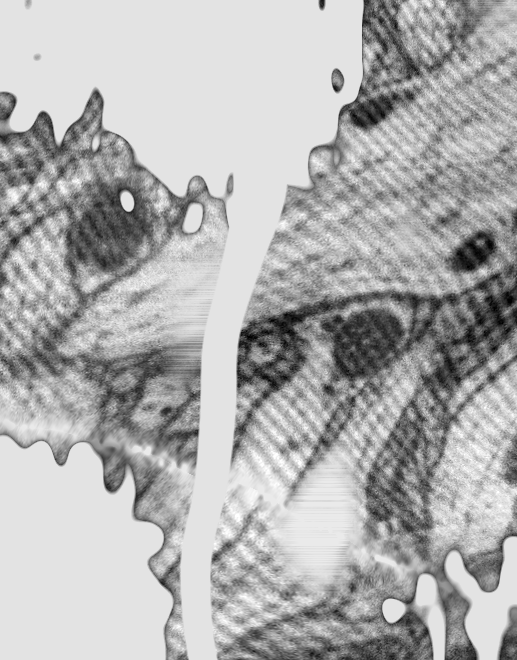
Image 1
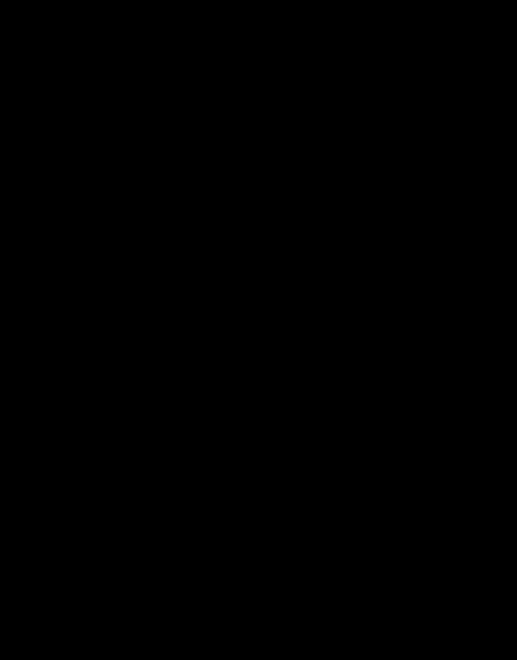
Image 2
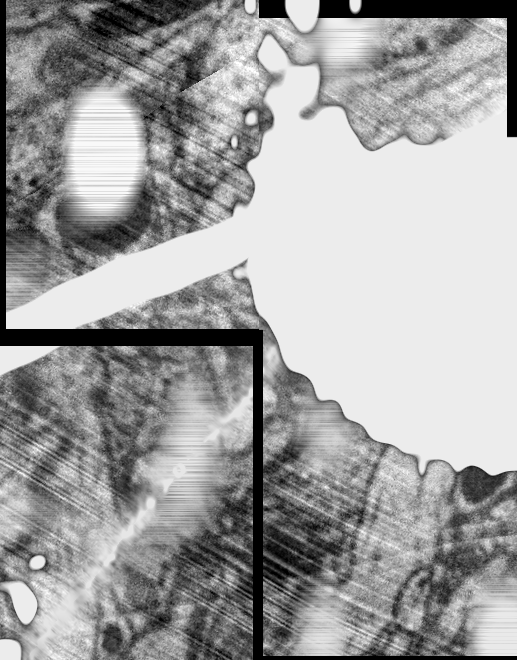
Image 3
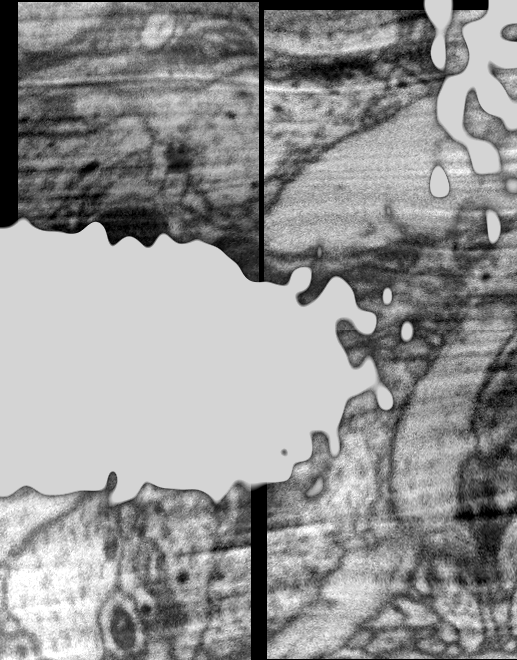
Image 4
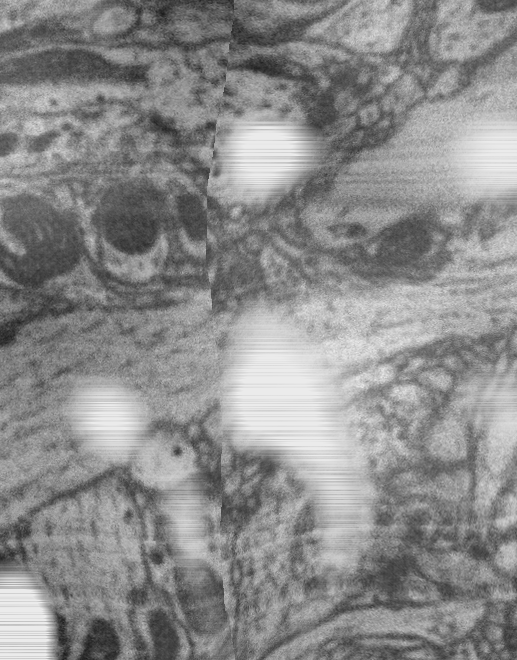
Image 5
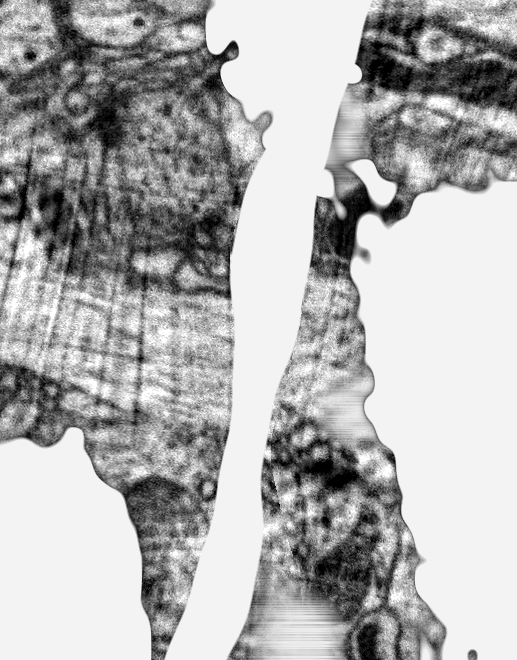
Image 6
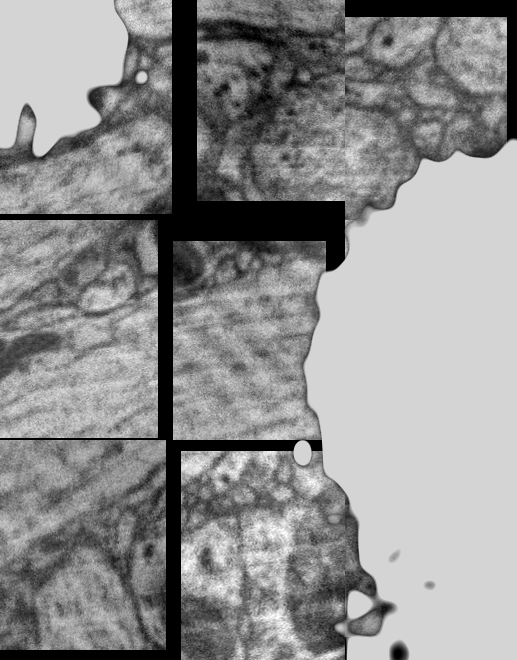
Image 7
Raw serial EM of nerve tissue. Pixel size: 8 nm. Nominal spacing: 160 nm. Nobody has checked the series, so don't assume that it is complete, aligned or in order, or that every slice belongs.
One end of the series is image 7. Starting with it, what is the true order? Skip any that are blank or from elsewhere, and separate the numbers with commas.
7, 6, 5, 4, 3, 1

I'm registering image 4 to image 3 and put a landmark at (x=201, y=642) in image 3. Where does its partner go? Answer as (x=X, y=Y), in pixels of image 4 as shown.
(x=199, y=601)

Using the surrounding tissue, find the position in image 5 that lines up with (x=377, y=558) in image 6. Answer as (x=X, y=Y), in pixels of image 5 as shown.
(x=166, y=573)

